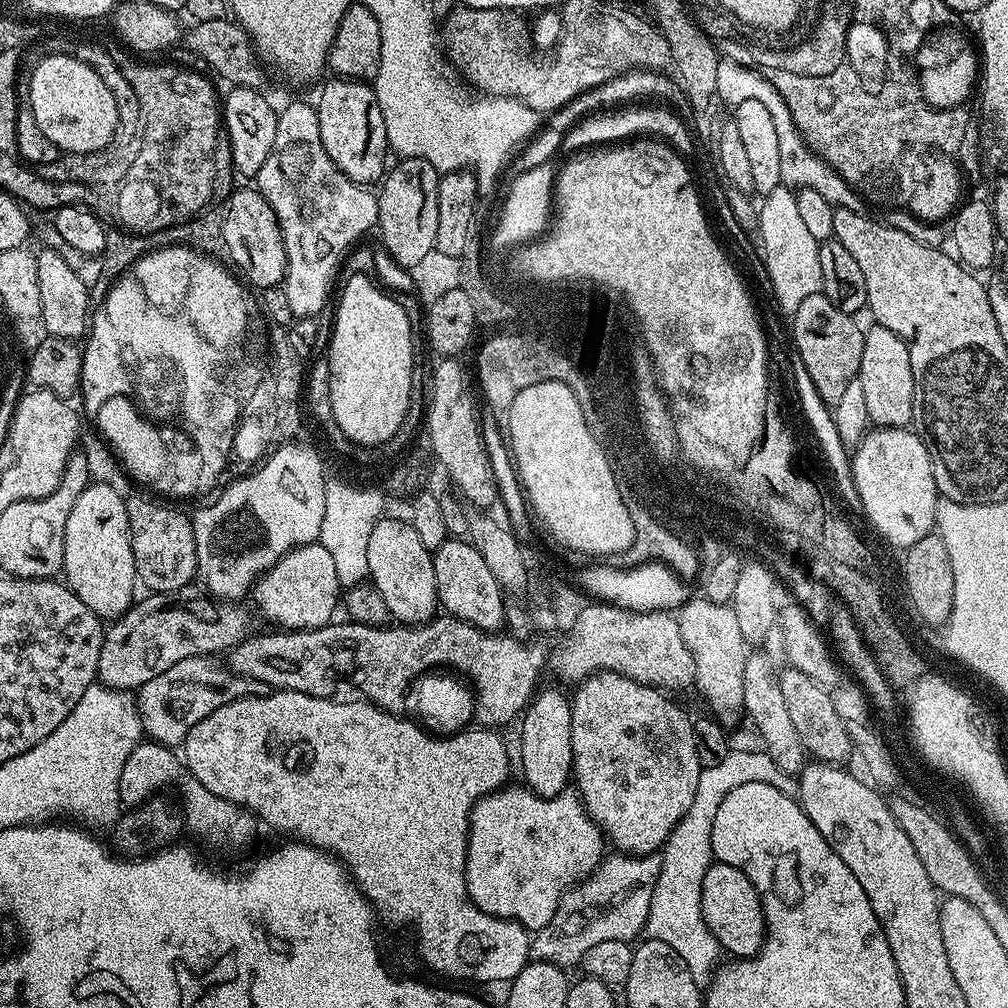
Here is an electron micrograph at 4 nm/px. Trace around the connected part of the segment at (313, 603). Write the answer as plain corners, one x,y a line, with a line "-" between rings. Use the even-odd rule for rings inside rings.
318,542
303,544
301,548
293,548
279,560
269,572
265,572
254,585
254,597
260,612
269,620
269,625
280,630
299,630
302,628
321,628
333,623
332,616
338,612
338,605
342,600
342,585
338,578
338,570
334,570
334,557
326,546

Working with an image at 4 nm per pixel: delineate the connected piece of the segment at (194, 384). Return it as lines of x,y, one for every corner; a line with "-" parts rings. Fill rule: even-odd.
183,246
158,248
140,256
113,283
116,285
109,290
104,305
97,312
95,309
86,336
88,345
82,348
84,365
80,375
80,392
92,400
93,417
106,406
106,401
124,400
154,430
158,426
158,432
168,428
172,434
184,436
198,454
198,468
210,468
210,476
217,481
226,472
224,452
228,452
236,408
255,388
269,355
269,333
253,293
224,268
223,263

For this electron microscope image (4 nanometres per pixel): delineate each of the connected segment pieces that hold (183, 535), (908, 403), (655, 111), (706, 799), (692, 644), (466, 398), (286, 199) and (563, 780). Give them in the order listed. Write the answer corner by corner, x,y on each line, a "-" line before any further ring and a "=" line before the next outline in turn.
144,496
127,497
130,546
134,550
134,566
139,583
143,587
145,584
149,593
173,592
189,587
196,580
194,530
187,511
179,512
168,505
171,503
156,500
147,500
=
873,323
864,334
862,350
862,366
859,379
866,397
866,414
873,425
882,428
908,428
912,424
914,414
914,370
910,370
910,350
908,344
894,330
886,330
886,326
=
628,104
605,112
588,115
565,134
561,149
568,154
585,151
599,146
621,143
647,134
669,143
680,155
688,156
696,148
696,142
689,125
669,107
662,104
=
740,748
737,752
736,749
730,750
726,758
718,762
718,766
701,767
698,790
694,790
694,802
690,802
690,810
686,810
686,814
674,826
660,856
660,873
654,886
654,898
650,898
650,914
646,914
644,932
647,939
672,947
684,959
686,966
690,966
690,974
694,974
696,983
701,986
707,985
722,960
722,949
704,921
702,908
703,879
706,878
708,867
714,863
714,818
718,818
718,806
722,806
726,794
734,790
734,786
742,786
751,780
766,782
774,786
774,790
782,790
782,794
793,798
800,795
799,779
778,770
778,764
768,752
751,752
748,748
=
694,596
679,607
678,619
682,638
694,658
694,688
704,695
705,702
712,707
711,715
721,724
731,726
738,723
744,712
743,674
746,672
750,645
742,638
742,630
738,630
738,617
731,603
=
456,358
437,359
436,369
430,372
430,399
426,404
426,428
435,459
446,466
455,491
471,507
492,510
497,507
498,493
492,463
488,457
489,445
480,433
480,416
472,397
474,384
468,381
468,372
=
300,100
279,109
274,146
270,146
270,155
262,162
254,184
270,202
282,230
286,252
284,300
293,317
319,317
348,247
363,232
373,231
377,193
371,187
355,184
330,162
330,154
322,146
316,109
=
563,687
544,688
533,695
522,713
524,725
520,728
520,768
524,771
523,783
531,788
536,796
556,796
569,787
572,774
572,702

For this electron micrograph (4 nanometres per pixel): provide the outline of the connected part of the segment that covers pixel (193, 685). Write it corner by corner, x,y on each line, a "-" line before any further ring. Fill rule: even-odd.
207,656
186,658
158,678
150,678
138,690
140,717
144,723
145,733
157,744
180,746
190,730
202,722
202,718
210,718
214,710
226,706
235,700
247,696
266,696
270,689
266,682
250,680
246,676
239,676
228,667
227,663

